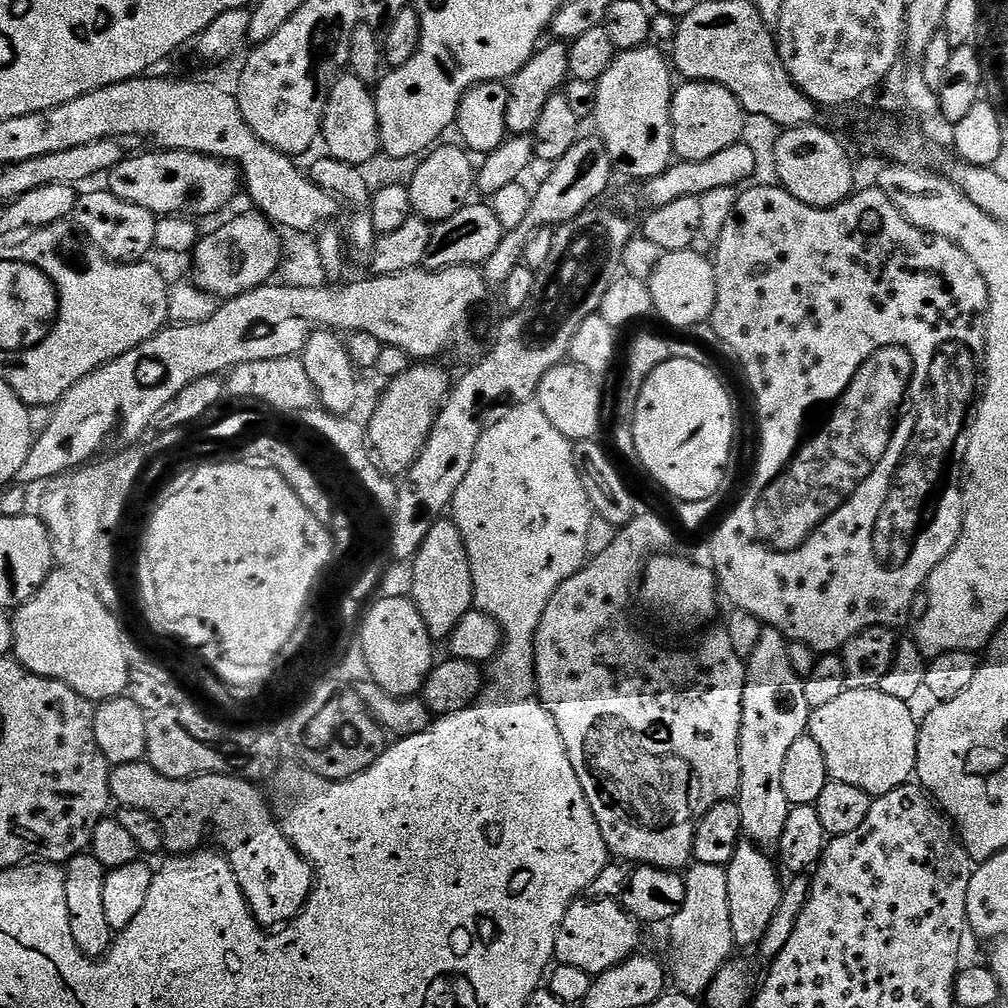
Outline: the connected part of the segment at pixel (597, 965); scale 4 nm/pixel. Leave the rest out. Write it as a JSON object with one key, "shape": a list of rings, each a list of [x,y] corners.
{"shape":[[[578,898],[570,906],[556,939],[555,959],[566,966],[578,966],[594,978],[618,966],[637,951],[642,925],[615,899]]]}

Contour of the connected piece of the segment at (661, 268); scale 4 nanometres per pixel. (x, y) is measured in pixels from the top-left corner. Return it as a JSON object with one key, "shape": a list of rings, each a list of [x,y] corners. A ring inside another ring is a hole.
{"shape":[[[696,251],[663,253],[654,274],[646,281],[655,315],[660,315],[672,328],[707,325],[712,318],[716,301],[716,266],[709,257],[707,260]]]}

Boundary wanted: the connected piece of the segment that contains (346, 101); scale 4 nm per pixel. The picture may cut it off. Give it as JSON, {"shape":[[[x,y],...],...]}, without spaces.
{"shape":[[[341,74],[337,76],[328,92],[328,101],[324,111],[322,144],[325,144],[327,155],[338,162],[365,166],[375,158],[380,147],[380,123],[378,106],[373,89],[364,84],[357,76]]]}

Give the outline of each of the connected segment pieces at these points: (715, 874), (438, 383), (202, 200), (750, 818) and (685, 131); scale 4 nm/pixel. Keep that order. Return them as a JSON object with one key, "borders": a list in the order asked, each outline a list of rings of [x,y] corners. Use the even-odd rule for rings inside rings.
{"borders":[[[[693,863],[685,880],[687,894],[683,909],[668,924],[676,956],[670,972],[681,993],[698,998],[707,993],[718,970],[733,957],[732,950],[736,948],[730,919],[729,876],[725,867]]],[[[416,362],[406,370],[406,374],[391,377],[372,417],[366,420],[368,443],[378,457],[380,467],[393,477],[403,477],[418,458],[434,426],[436,414],[450,391],[450,379],[438,365],[436,362]]],[[[151,151],[145,156],[129,155],[107,173],[106,181],[107,187],[118,199],[142,206],[158,218],[181,214],[192,218],[212,216],[235,198],[236,191],[241,191],[242,177],[237,165],[197,152]]],[[[767,626],[758,638],[758,647],[746,661],[744,669],[744,693],[742,694],[742,730],[740,731],[740,794],[738,803],[742,810],[742,833],[751,843],[765,850],[779,849],[782,830],[786,830],[786,818],[793,805],[786,798],[782,787],[782,770],[786,767],[786,753],[798,738],[806,735],[810,709],[806,702],[803,679],[790,666],[788,646],[790,641],[776,628]]],[[[706,80],[684,82],[672,94],[672,150],[680,160],[705,160],[741,143],[746,113],[734,94]]]]}

